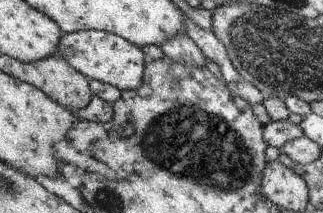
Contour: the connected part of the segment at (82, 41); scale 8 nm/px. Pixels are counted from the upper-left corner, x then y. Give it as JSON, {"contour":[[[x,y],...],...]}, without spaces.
{"contour":[[[90,29],[63,34],[57,54],[67,59],[77,71],[88,75],[92,82],[100,81],[119,87],[122,92],[138,89],[142,85],[142,72],[146,72],[144,70],[145,54],[142,54],[142,49],[135,43],[130,44],[128,39],[108,31]]]}

